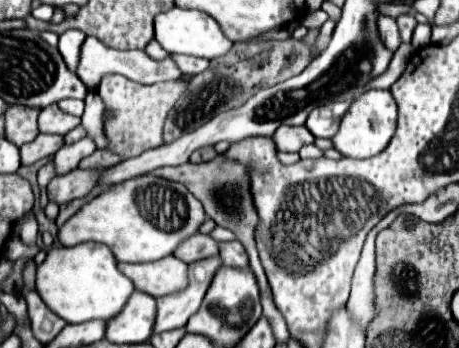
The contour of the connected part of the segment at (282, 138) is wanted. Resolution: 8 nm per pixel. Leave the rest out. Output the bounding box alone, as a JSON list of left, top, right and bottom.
[273,126,315,152]

